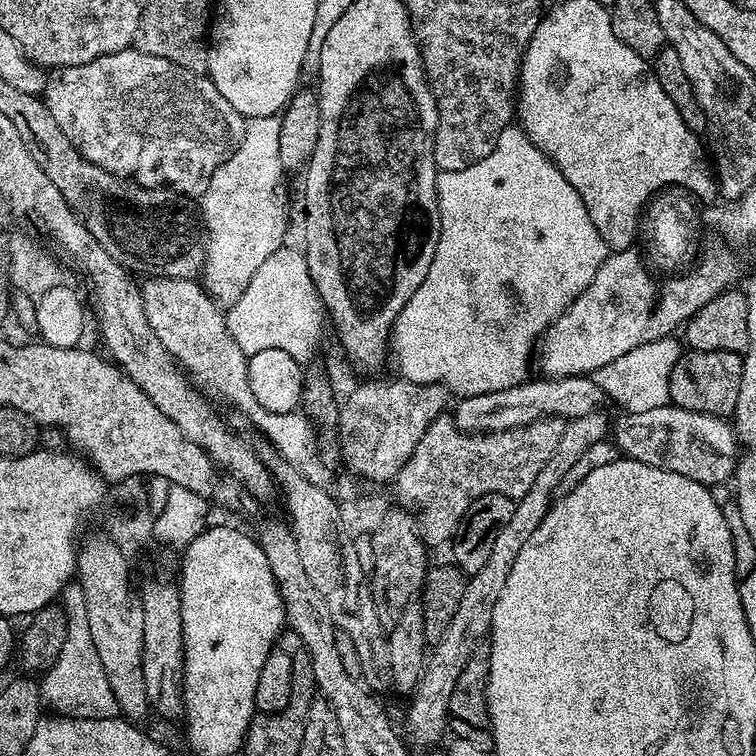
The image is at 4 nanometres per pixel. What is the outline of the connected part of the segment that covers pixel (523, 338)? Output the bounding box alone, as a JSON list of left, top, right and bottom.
[390,126,610,398]

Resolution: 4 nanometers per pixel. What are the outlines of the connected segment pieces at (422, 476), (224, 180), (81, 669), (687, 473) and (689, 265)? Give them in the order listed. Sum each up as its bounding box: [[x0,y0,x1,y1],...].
[[394,414,565,545],[199,116,288,306],[40,580,119,718],[615,402,738,486],[632,180,713,290]]

